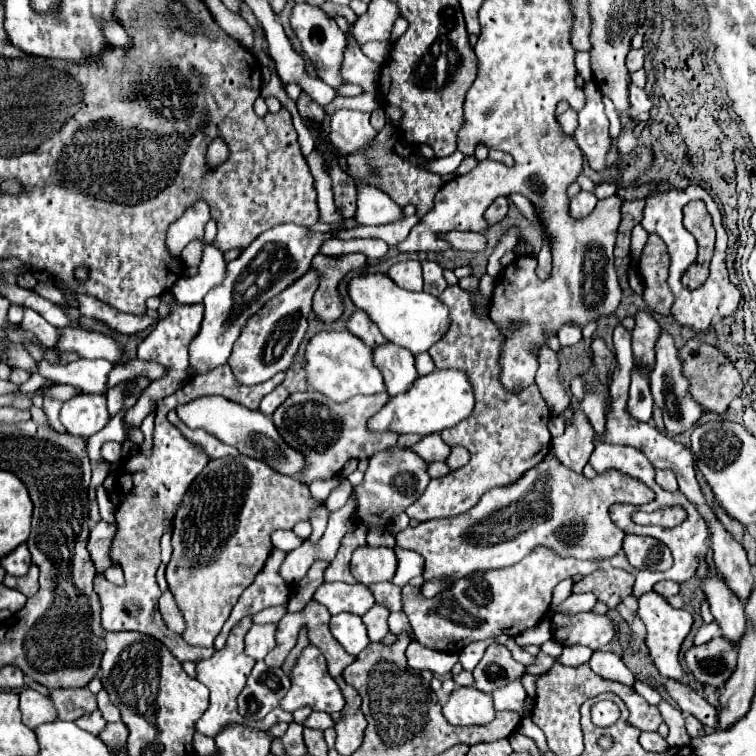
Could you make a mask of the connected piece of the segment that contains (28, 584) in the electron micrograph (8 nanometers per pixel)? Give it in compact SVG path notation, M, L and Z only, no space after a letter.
M32 565L32 571L28 571L28 575L24 575L24 579L16 579L12 575L6 575L4 585L24 593L26 597L32 597L38 591L38 567Z

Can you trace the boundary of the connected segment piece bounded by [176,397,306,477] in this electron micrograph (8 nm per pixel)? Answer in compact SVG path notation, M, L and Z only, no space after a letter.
M200 397L200 399L194 399L194 401L178 407L176 413L190 429L200 427L200 429L212 431L220 441L236 447L240 453L244 453L248 457L262 459L264 463L268 463L268 467L272 467L274 471L278 471L282 475L300 477L300 473L304 471L304 463L306 463L304 455L300 451L292 449L278 433L274 421L260 411L248 411L246 407L240 407L238 403L232 403L224 397Z

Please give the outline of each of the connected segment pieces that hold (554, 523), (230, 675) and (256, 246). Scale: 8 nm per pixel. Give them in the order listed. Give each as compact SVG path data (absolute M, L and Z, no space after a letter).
M548 453L536 467L526 471L518 481L486 492L480 499L480 503L470 511L454 517L422 521L416 527L408 525L404 531L396 535L396 547L416 551L418 555L424 557L422 577L426 581L436 577L460 579L484 569L508 567L518 563L522 557L526 557L536 545L550 547L556 553L564 557L574 557L574 559L610 559L616 551L622 549L624 533L612 523L608 515L608 507L614 503L644 505L644 503L650 503L652 499L654 499L654 493L638 479L620 475L618 471L608 471L608 475L598 475L590 481L584 475L576 475L574 471L568 471L564 465L556 463L556 459L552 459L552 455Z
M250 615L244 617L244 619L240 619L240 621L232 627L224 649L216 651L210 659L204 659L204 661L196 663L196 679L210 689L210 707L206 709L206 713L204 713L204 715L198 719L198 723L196 723L196 731L202 733L202 735L214 737L214 735L216 735L222 727L226 727L228 723L248 725L255 729L270 729L272 725L276 725L276 723L280 723L280 721L286 721L288 724L292 723L292 715L284 711L281 707L273 709L264 719L255 722L242 719L240 713L236 711L236 697L238 697L240 691L244 689L246 679L248 679L248 675L250 675L250 671L252 671L252 667L254 667L254 663L256 663L252 657L248 657L248 655L244 653L244 635L248 633L250 627L252 627L252 617L250 617Z
M417 215L404 217L402 221L380 226L359 225L350 230L330 231L330 233L318 233L302 225L284 223L276 225L270 231L264 231L256 241L242 251L240 257L230 261L226 265L226 277L224 281L208 291L204 297L204 323L200 329L200 335L190 343L190 365L200 375L204 371L210 371L218 365L224 365L228 361L228 355L232 351L234 341L238 339L242 327L250 317L254 317L266 301L276 297L280 291L290 287L296 279L306 275L310 269L312 257L320 251L322 243L326 239L350 240L355 238L380 238L389 246L395 246L408 237L410 230L421 220Z

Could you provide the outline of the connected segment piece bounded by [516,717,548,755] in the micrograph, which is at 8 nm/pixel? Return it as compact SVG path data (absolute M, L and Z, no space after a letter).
M524 717L524 719L520 721L520 725L518 725L516 731L522 733L522 735L526 735L526 737L530 737L530 739L534 739L536 745L538 745L538 749L540 749L540 753L542 753L542 755L546 753L546 749L548 749L548 745L546 745L546 737L544 737L544 733L532 723L530 717Z

